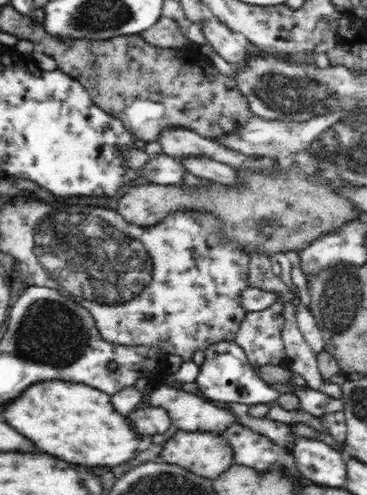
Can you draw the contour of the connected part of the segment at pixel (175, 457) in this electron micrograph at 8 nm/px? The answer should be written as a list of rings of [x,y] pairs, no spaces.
[[[181,430],[171,431],[159,460],[185,467],[201,477],[215,479],[233,466],[231,449],[221,433]]]

